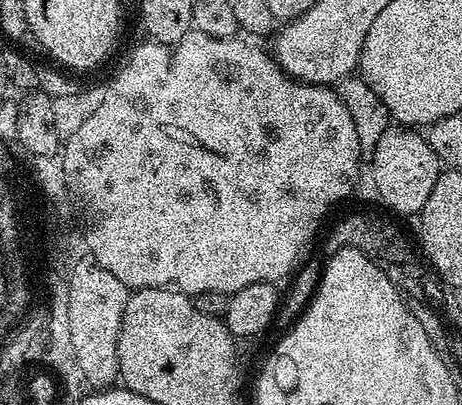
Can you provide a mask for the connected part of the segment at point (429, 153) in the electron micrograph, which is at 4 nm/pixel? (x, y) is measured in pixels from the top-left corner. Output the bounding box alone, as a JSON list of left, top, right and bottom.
[371,125,443,216]

